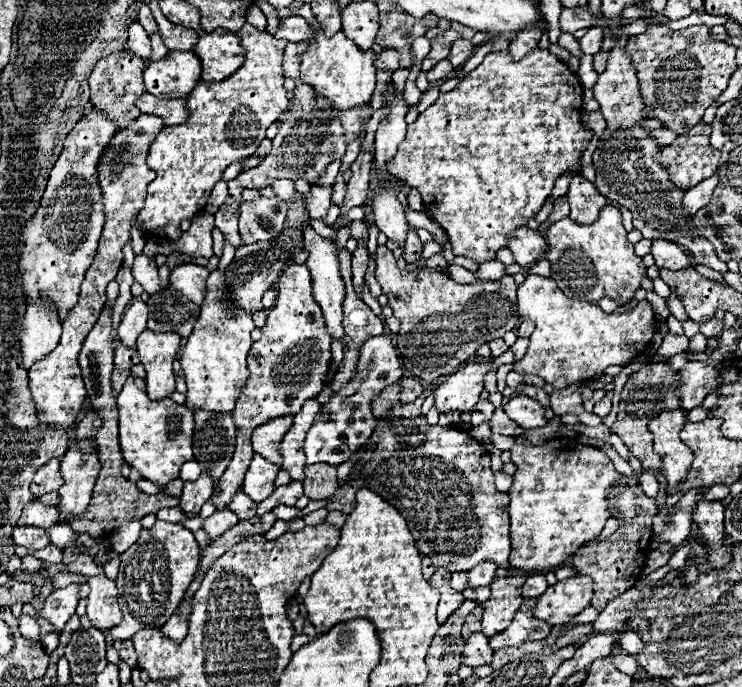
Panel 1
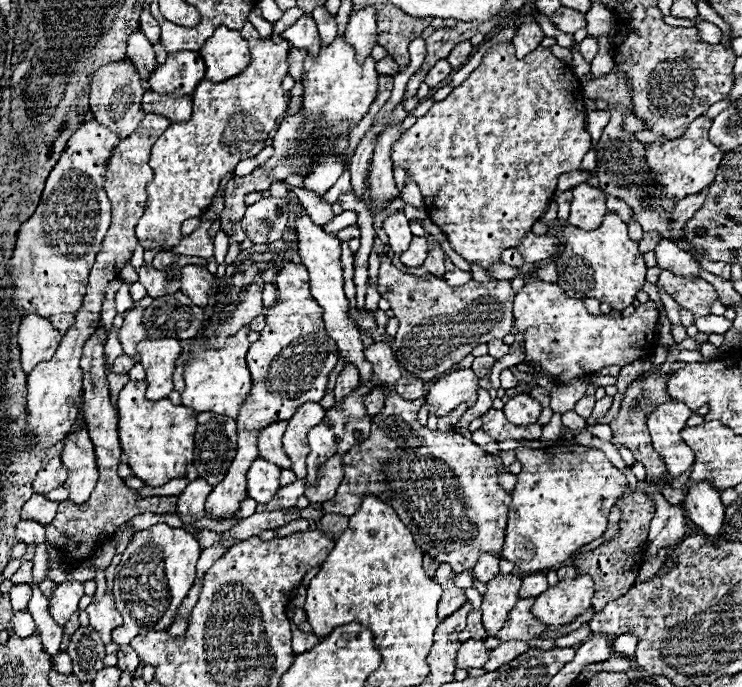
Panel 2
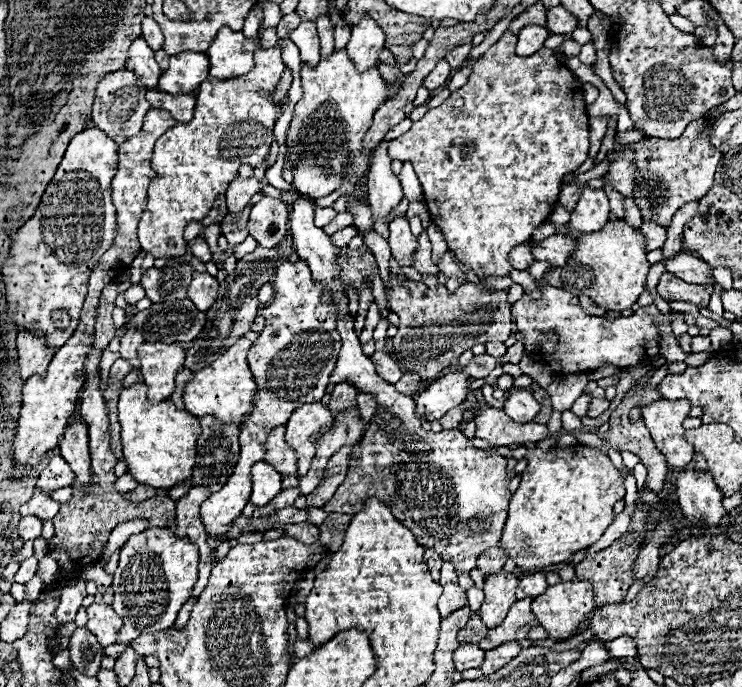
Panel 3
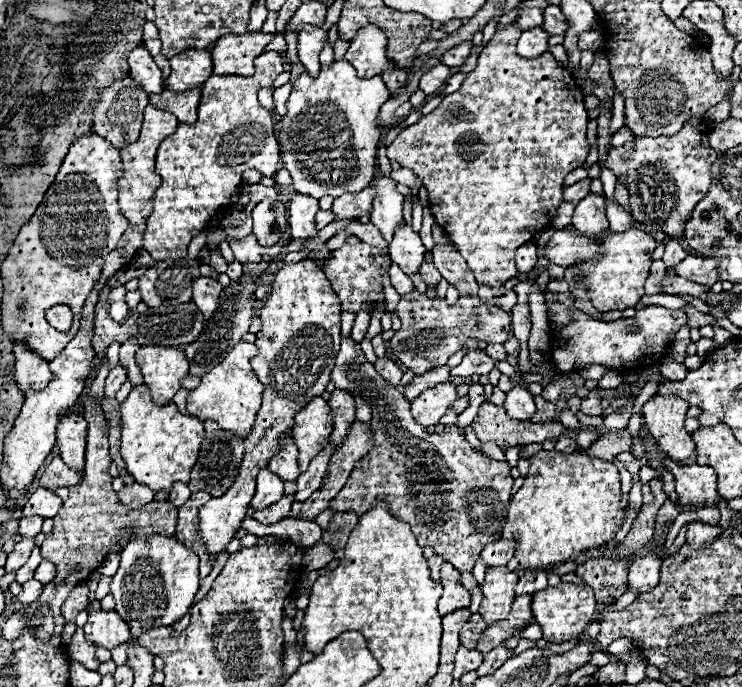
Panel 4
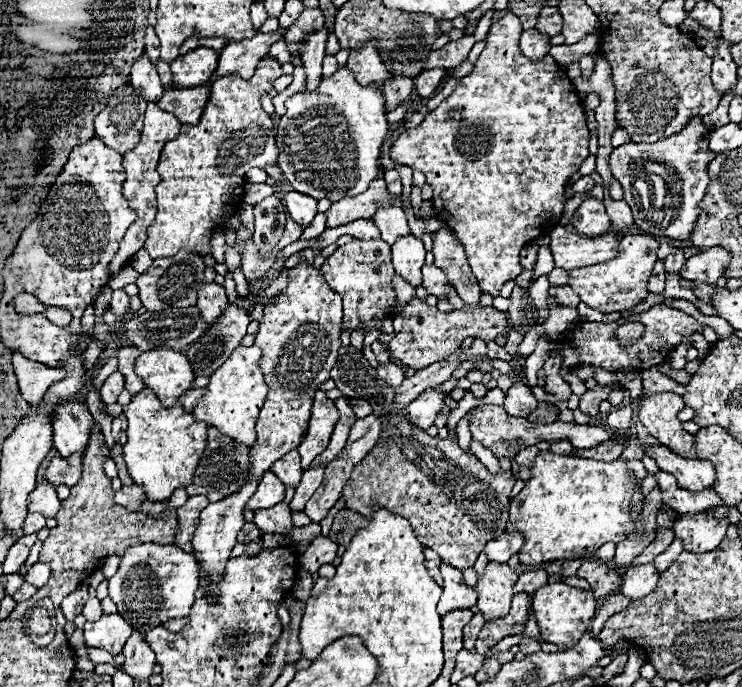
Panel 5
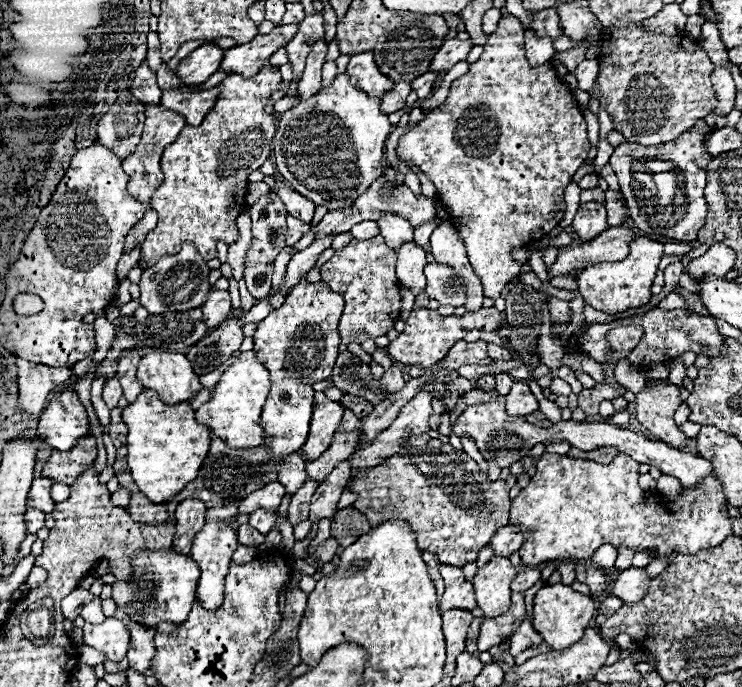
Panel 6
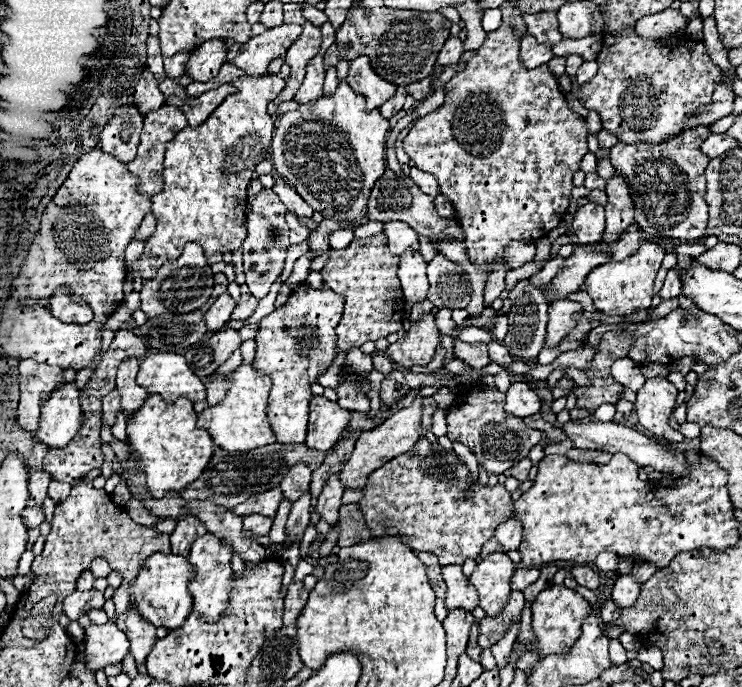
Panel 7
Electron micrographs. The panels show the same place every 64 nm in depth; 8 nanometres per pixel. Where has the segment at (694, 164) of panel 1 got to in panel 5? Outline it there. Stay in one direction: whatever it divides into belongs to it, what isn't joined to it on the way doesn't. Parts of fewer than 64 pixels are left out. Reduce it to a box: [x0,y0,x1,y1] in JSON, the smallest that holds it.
[610,118,716,240]

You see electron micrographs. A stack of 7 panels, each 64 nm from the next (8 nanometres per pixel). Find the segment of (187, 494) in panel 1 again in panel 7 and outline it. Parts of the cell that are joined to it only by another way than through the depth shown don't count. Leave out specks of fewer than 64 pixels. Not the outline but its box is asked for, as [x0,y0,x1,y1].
[170,516,206,556]

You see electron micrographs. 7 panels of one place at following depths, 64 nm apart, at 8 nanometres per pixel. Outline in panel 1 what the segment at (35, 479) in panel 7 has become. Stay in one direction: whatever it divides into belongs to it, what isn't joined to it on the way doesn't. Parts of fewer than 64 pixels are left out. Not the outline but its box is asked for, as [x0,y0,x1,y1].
[18,500,58,530]

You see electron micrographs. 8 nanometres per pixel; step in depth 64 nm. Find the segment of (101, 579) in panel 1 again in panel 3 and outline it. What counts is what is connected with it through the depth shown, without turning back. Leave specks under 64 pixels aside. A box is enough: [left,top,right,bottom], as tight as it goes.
[86,604,122,646]

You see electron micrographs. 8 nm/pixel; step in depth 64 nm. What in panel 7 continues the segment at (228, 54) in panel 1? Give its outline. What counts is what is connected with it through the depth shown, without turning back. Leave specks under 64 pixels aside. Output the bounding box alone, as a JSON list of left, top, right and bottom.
[230,24,302,76]

